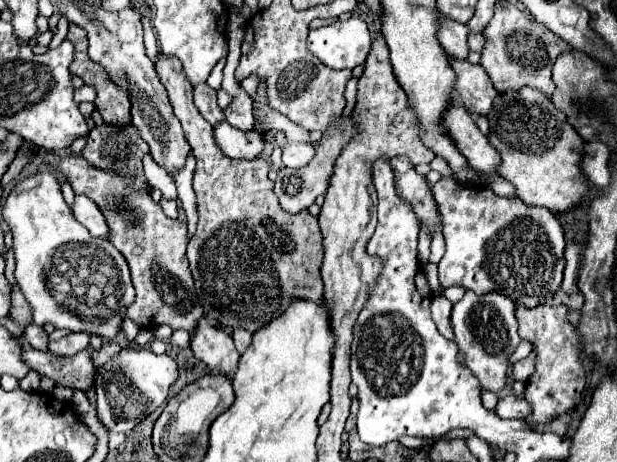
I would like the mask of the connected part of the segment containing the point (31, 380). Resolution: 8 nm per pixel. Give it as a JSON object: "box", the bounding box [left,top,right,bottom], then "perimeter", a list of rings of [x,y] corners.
{"box":[19,370,41,392],"perimeter":[[[31,370],[31,372],[19,382],[19,388],[27,390],[27,392],[35,392],[35,390],[39,388],[39,380],[41,380],[41,374],[35,372],[35,370]]]}

